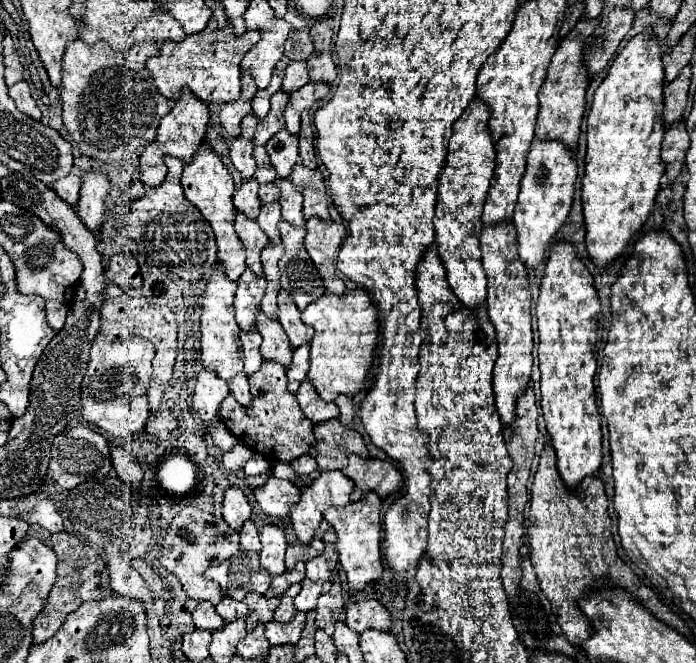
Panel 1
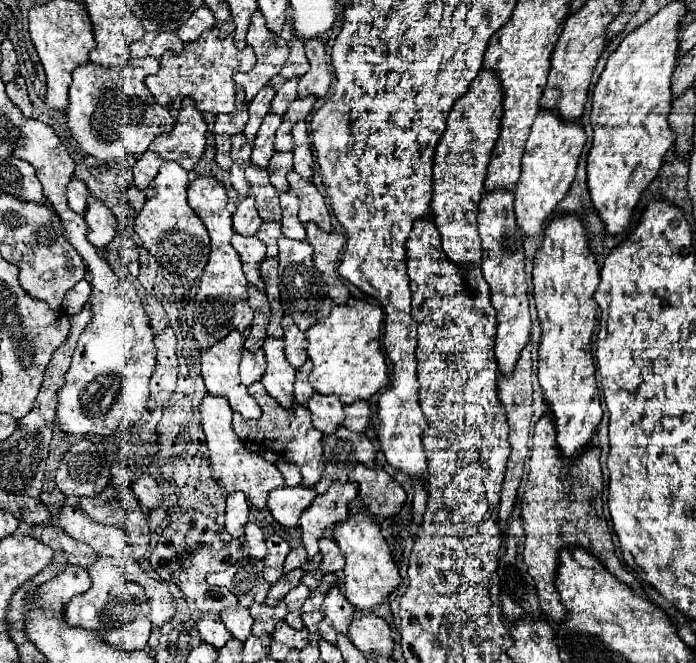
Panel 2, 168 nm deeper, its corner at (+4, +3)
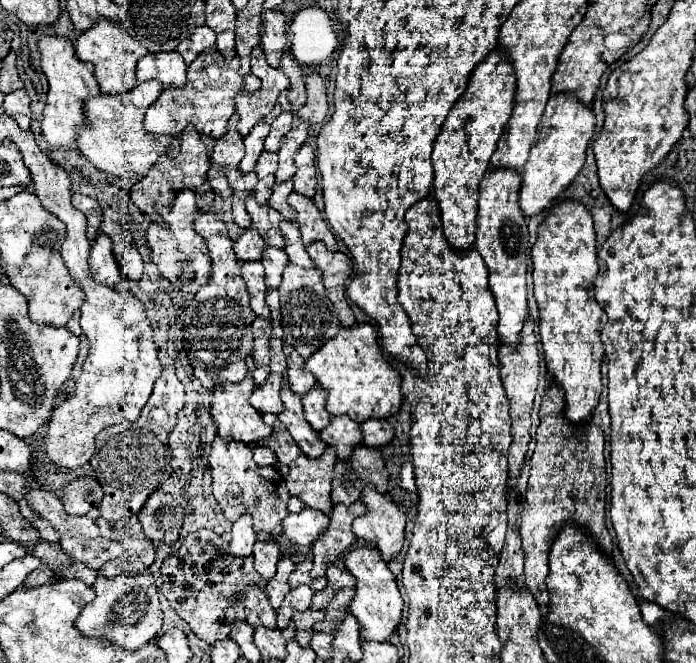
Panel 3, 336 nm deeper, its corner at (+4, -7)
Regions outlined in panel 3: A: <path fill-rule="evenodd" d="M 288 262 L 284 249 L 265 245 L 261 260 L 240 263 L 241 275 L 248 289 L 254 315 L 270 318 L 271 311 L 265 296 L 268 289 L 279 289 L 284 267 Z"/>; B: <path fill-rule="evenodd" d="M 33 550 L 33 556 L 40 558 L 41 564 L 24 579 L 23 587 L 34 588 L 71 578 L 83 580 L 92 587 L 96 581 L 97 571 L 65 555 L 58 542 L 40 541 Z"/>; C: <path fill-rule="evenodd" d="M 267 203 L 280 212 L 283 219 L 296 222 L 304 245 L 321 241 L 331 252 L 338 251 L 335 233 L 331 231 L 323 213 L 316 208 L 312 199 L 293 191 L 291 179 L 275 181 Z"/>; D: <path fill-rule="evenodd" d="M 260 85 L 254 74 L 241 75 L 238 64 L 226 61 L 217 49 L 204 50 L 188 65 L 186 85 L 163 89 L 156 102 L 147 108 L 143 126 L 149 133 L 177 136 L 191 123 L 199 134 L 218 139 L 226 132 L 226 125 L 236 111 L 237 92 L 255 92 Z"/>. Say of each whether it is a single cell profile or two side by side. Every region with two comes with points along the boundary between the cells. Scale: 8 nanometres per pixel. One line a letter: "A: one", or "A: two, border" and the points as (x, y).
A: two, border (260, 260), (259, 262), (264, 268), (264, 282), (269, 288)
B: one
C: two, border (293, 191), (286, 198), (286, 201), (294, 212), (295, 220)
D: one

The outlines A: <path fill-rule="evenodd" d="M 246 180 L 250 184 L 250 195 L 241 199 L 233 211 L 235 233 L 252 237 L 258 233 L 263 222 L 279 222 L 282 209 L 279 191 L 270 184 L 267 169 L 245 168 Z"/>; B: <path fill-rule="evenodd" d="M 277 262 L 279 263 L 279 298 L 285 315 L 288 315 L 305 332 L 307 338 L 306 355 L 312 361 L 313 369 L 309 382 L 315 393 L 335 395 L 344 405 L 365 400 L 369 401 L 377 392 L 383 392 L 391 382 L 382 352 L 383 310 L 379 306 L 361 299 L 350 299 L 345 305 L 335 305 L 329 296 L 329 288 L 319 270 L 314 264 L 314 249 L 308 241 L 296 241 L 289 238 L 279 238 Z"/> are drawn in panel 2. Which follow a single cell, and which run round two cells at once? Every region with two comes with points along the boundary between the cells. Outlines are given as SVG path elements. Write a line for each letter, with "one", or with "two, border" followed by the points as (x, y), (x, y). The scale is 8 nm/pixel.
A: two, border (250, 195), (253, 197), (256, 211), (263, 221)
B: two, border (335, 305), (325, 318), (319, 320), (305, 332)

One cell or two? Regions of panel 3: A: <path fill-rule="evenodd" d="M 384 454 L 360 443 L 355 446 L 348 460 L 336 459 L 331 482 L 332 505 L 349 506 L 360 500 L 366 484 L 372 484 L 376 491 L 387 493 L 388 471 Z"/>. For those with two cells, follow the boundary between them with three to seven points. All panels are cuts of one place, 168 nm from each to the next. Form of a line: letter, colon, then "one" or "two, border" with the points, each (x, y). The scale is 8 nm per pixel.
A: one

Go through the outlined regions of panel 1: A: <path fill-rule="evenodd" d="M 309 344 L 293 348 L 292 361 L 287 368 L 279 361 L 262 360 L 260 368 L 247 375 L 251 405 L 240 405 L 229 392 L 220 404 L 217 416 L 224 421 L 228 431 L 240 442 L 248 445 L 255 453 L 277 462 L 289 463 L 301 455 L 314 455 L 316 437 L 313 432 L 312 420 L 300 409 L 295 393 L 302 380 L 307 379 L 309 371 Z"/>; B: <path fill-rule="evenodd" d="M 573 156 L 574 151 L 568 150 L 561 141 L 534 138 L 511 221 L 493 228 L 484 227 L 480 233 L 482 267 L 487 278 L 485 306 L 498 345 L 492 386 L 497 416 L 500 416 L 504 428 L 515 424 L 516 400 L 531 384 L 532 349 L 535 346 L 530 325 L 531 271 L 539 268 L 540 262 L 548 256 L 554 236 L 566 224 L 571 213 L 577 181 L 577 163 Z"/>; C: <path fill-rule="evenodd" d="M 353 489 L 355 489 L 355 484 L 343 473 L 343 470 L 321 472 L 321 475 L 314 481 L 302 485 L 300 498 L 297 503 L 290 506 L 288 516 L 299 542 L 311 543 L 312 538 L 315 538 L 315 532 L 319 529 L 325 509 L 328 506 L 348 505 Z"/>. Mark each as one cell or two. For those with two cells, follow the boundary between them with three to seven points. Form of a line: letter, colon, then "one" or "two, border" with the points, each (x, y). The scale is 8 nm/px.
A: two, border (287, 368), (286, 387), (294, 394)
B: two, border (510, 222), (513, 224), (516, 232), (516, 252), (519, 260), (530, 271)
C: one

